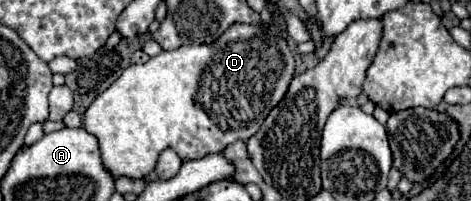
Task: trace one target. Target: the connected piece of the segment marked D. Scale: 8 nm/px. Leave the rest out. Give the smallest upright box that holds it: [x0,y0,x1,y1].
[83,24,293,180]

